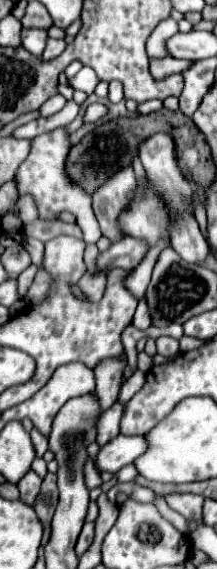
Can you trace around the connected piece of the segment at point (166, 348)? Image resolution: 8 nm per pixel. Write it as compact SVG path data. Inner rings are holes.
M158 337L156 347L158 347L158 355L174 357L178 353L178 339L174 339L174 337Z

